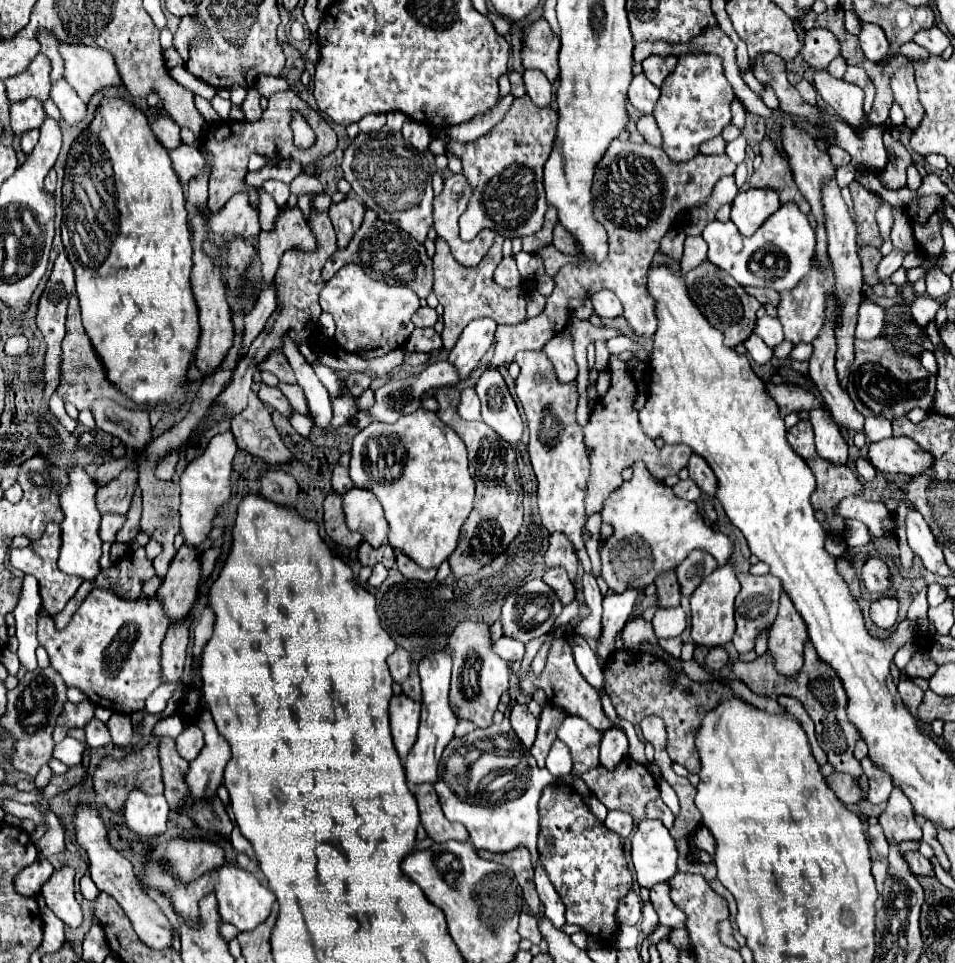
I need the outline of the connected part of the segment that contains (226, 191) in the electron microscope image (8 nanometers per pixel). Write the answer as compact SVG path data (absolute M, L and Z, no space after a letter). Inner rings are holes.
M283 91L269 99L269 107L263 111L263 117L259 121L255 121L255 123L223 121L219 125L213 125L207 131L205 139L201 139L201 143L205 143L207 151L213 155L213 171L211 171L211 179L209 179L209 203L207 203L209 209L221 211L223 205L231 199L231 191L247 193L251 207L259 209L259 189L245 183L247 161L249 161L251 153L259 153L267 159L299 159L301 165L307 165L307 163L315 161L319 155L333 153L337 147L337 135L335 135L333 127L307 101L303 101L299 95L295 95L291 91ZM293 111L305 115L307 123L315 131L315 145L311 145L309 149L299 149L293 145L293 131L289 125Z

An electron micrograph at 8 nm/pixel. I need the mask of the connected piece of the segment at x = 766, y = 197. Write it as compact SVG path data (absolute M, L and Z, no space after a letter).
M749 187L741 191L731 209L731 221L743 235L753 235L767 219L781 207L779 193L775 189Z

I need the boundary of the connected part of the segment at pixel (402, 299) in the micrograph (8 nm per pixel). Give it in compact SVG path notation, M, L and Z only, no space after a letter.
M347 263L337 271L337 275L325 283L327 287L321 291L321 309L331 313L337 325L335 343L339 349L373 359L395 351L405 343L405 339L415 329L411 315L419 309L419 297L409 291L409 287L393 287L383 281L375 281L355 263Z

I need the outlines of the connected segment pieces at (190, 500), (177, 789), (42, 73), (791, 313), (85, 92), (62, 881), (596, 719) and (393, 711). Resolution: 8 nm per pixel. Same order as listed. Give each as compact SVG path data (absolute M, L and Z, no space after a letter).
M231 431L214 436L208 443L203 455L195 457L189 463L189 469L181 475L181 535L185 539L185 545L195 547L207 539L207 533L211 531L211 521L215 519L217 509L229 499L231 495L231 461L237 453L237 443Z
M167 735L159 737L159 761L161 761L161 771L163 771L163 783L165 783L163 795L171 807L177 807L183 801L187 801L187 797L183 795L185 791L183 773L187 769L187 761L177 753L175 739Z
M39 53L31 61L27 71L5 79L9 101L15 103L15 101L23 101L27 97L35 97L39 101L49 99L49 87L51 87L49 71L51 71L49 59L45 59L45 55Z
M813 259L811 273L805 279L801 279L801 283L795 289L781 293L779 321L783 325L785 339L791 341L793 345L811 343L817 337L817 333L819 333L819 329L821 329L821 325L825 321L825 313L823 313L825 311L825 295L827 293L831 293L831 295L835 293L833 291L833 273L829 271L829 275L825 275L825 279L821 279L821 275L817 275L815 267L817 267L817 261Z
M59 43L59 53L65 63L65 81L85 103L95 91L121 83L113 55L101 47Z
M71 867L55 869L43 883L41 895L47 907L69 927L79 927L83 921L81 905L75 901L75 871Z
M565 637L553 641L543 673L537 679L525 677L519 683L519 687L521 687L523 693L525 691L527 693L533 693L535 689L543 689L545 695L547 695L547 699L549 699L549 703L553 703L555 707L563 707L569 715L575 715L575 717L585 719L593 729L597 729L601 733L605 733L605 731L609 731L613 727L611 721L607 719L607 715L603 713L603 707L601 707L597 689L595 687L589 687L589 683L585 683L585 679L581 679L581 673L577 671L575 663L573 663L573 655L569 651L569 643L565 643Z
M405 693L393 695L389 705L389 719L391 719L391 735L395 749L401 759L409 753L417 739L417 725L419 725L419 701L407 697Z

